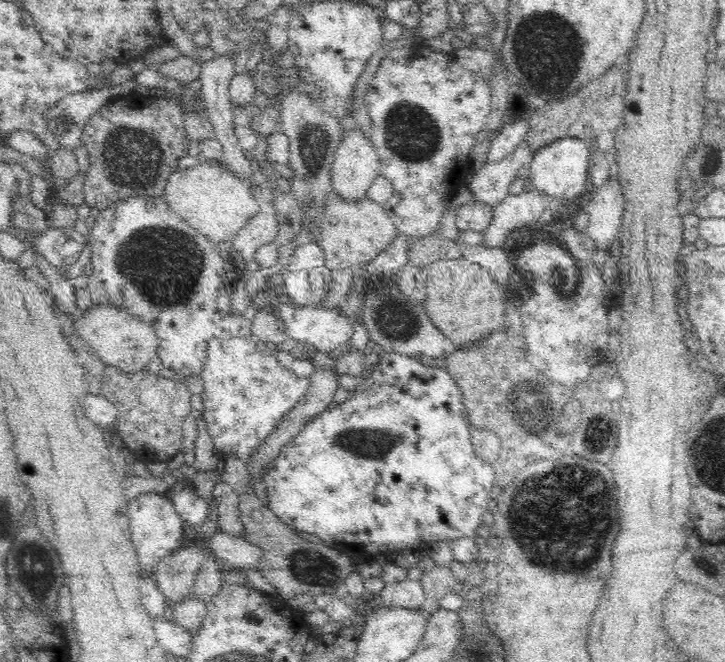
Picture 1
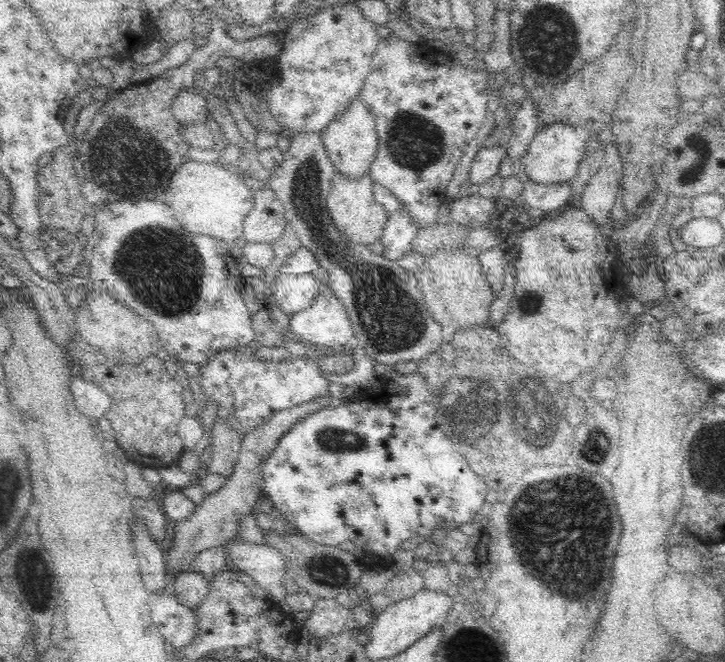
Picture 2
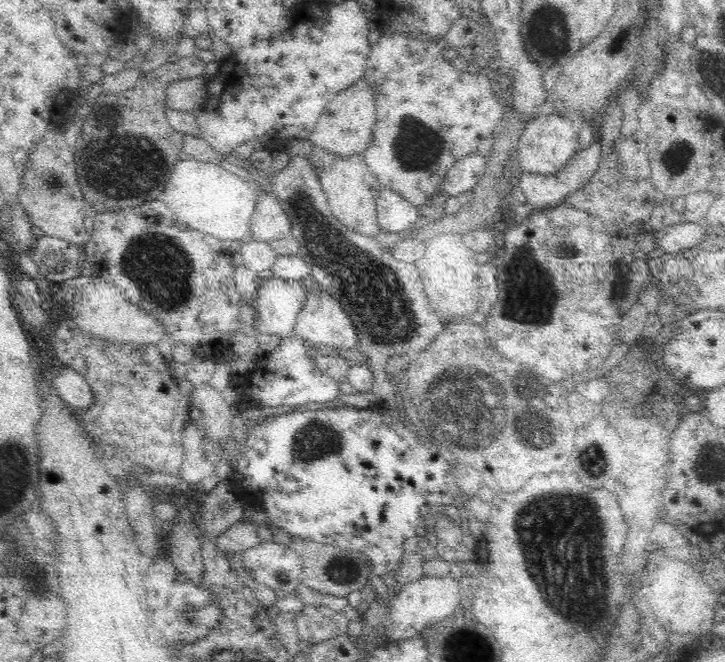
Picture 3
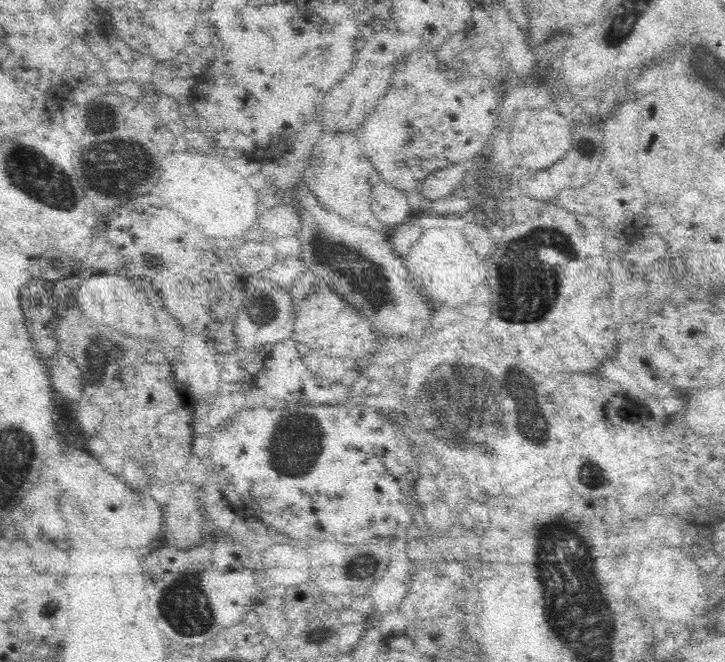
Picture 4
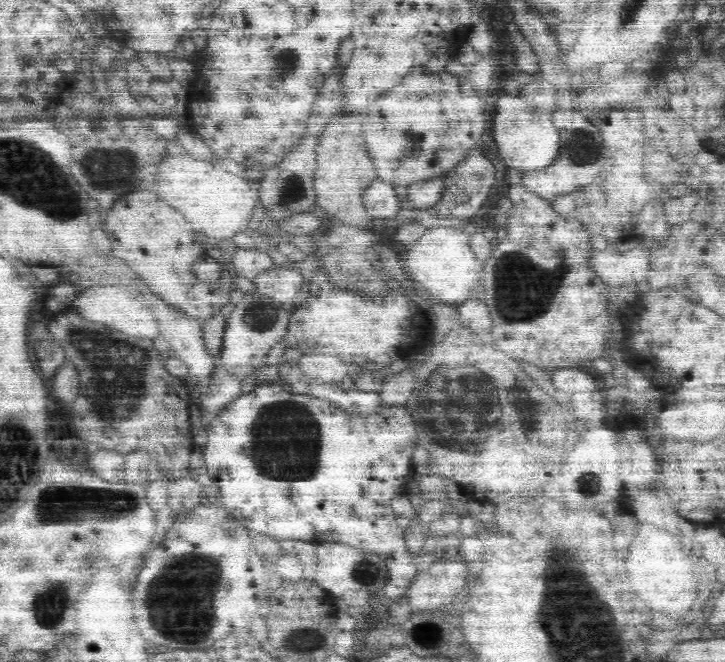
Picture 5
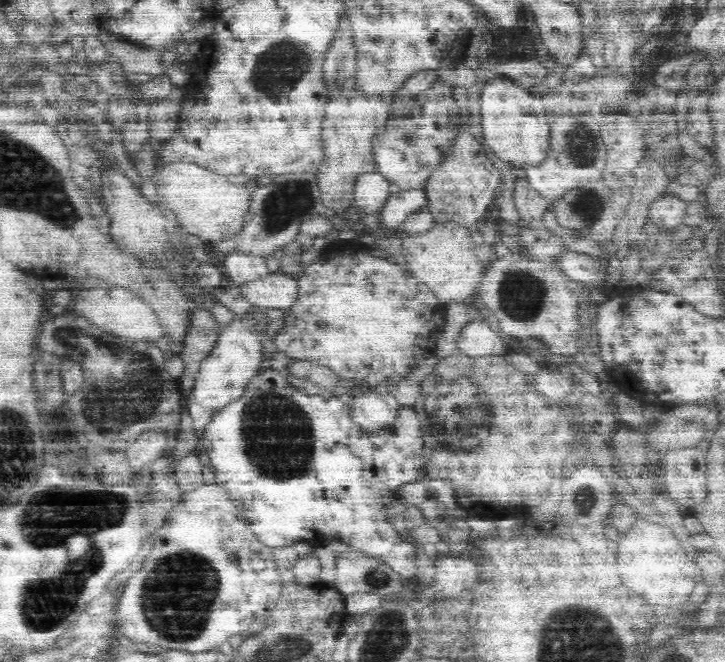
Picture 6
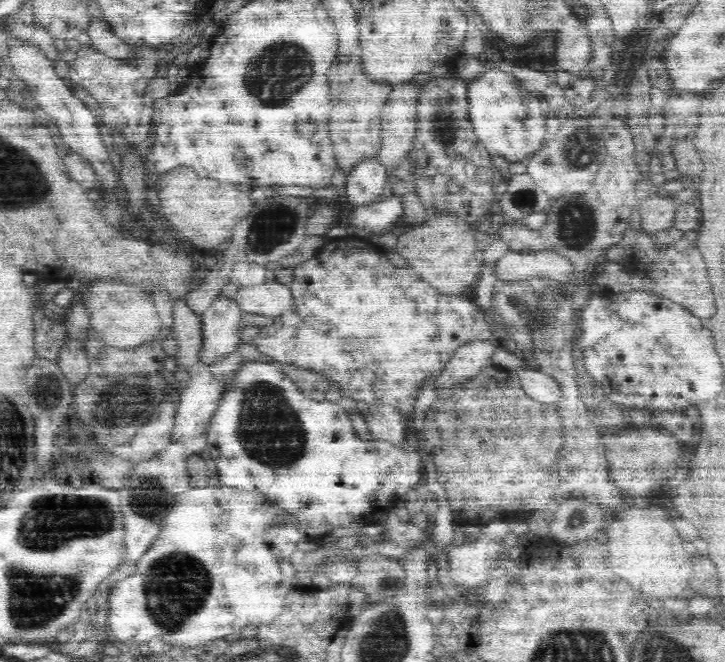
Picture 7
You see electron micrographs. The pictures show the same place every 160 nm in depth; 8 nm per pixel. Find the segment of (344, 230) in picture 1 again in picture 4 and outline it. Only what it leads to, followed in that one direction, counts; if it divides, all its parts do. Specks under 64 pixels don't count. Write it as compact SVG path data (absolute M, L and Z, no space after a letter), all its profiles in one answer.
M326 130L314 148L314 168L305 172L305 181L317 202L342 220L385 232L385 227L373 216L371 192L382 180L370 162L364 162L359 133L356 131Z

